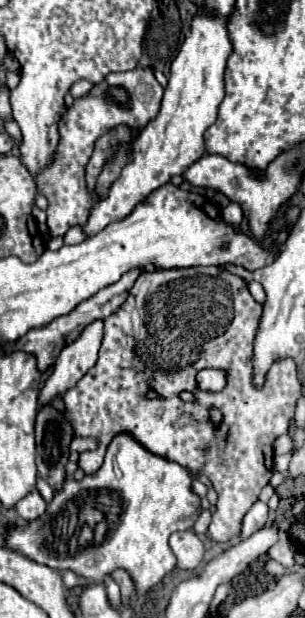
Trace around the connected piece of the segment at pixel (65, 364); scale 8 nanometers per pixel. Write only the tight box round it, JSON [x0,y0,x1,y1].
[38,320,104,404]

